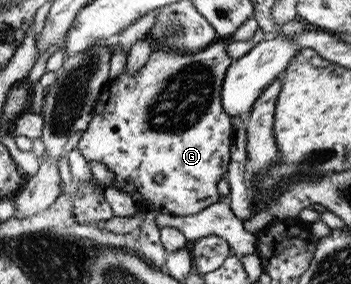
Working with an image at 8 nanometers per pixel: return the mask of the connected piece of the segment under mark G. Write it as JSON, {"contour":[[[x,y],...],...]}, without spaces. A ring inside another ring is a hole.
{"contour":[[[230,38],[218,39],[206,49],[189,54],[167,50],[154,45],[151,55],[148,57],[148,61],[135,77],[129,77],[127,71],[124,69],[115,79],[108,81],[101,92],[99,92],[93,116],[91,116],[91,120],[89,120],[89,126],[81,132],[81,138],[77,140],[76,148],[79,150],[79,154],[85,158],[85,161],[98,161],[99,163],[103,163],[106,168],[109,168],[109,170],[114,173],[111,185],[131,195],[131,198],[135,200],[135,203],[137,203],[139,207],[141,205],[147,205],[147,202],[149,202],[149,210],[155,211],[155,213],[162,211],[163,213],[173,215],[193,215],[209,204],[219,201],[219,196],[215,187],[222,173],[227,171],[226,168],[227,162],[229,162],[229,146],[231,146],[232,134],[231,117],[229,117],[221,107],[220,94],[225,70],[227,70],[227,67],[232,63],[232,58],[227,55],[226,51],[227,45],[232,42]],[[154,175],[163,175],[163,180],[161,180],[160,183],[156,183],[153,180]]]}

